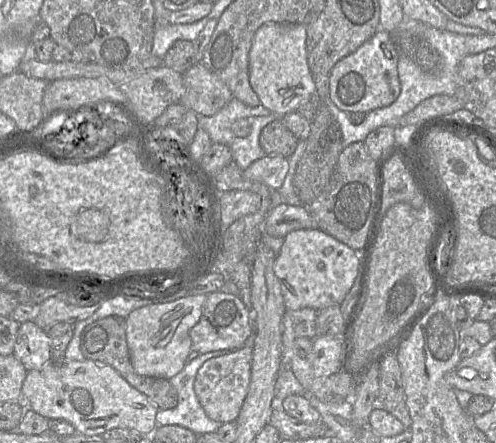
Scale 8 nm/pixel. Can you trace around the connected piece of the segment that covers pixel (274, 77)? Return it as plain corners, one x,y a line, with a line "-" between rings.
306,23
263,24
255,33
249,52
249,79
260,103
283,117
315,98
316,85
307,61

